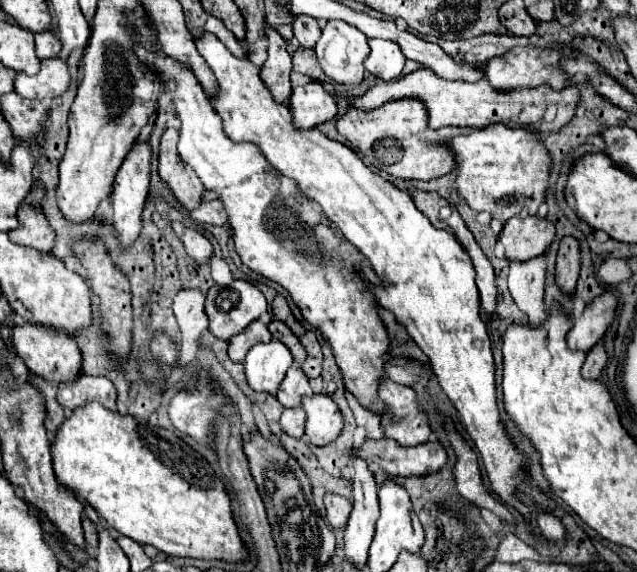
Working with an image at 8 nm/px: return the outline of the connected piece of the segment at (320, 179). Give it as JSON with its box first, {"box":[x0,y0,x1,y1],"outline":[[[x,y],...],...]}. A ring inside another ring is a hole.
{"box":[195,35,529,517],"outline":[[[215,35],[195,39],[195,47],[217,77],[219,93],[211,103],[223,119],[225,135],[237,143],[255,143],[271,167],[295,179],[301,195],[317,201],[325,217],[367,257],[381,279],[381,285],[371,285],[373,295],[405,325],[407,333],[429,357],[439,385],[459,411],[469,437],[481,453],[493,493],[529,517],[529,509],[515,499],[515,489],[523,483],[515,471],[523,469],[525,461],[499,421],[491,341],[479,315],[475,267],[469,255],[465,255],[453,233],[435,229],[415,207],[411,195],[373,173],[353,149],[325,137],[319,129],[295,129],[287,105],[273,99],[259,77],[257,65],[249,59],[237,59]]]}

